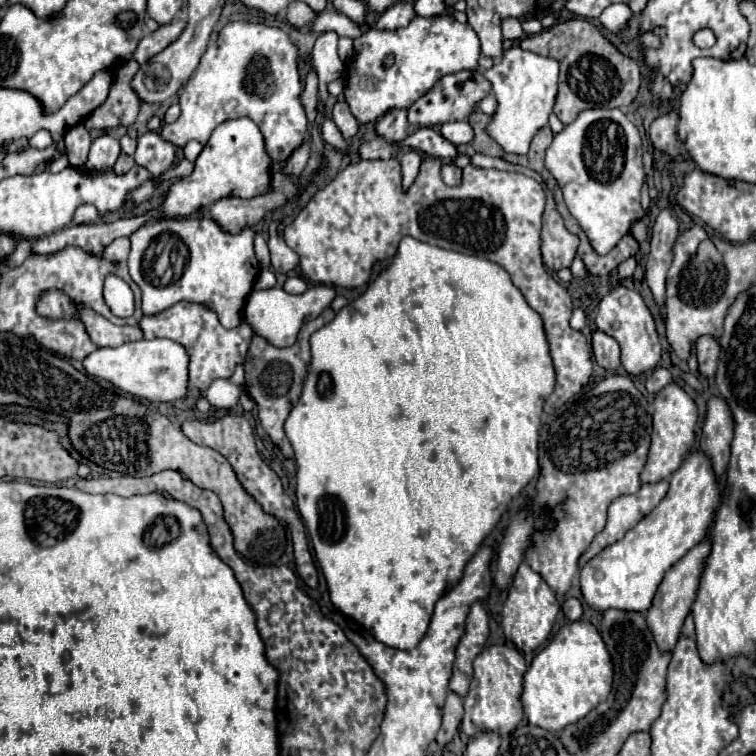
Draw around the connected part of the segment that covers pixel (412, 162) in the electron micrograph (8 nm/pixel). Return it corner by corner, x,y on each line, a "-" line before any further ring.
407,151
401,155
401,173
403,173
403,189
409,189
409,185
415,181
421,165
421,155
417,151

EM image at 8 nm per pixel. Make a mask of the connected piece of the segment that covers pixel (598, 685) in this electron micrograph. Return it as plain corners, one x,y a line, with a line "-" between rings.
587,621
567,623
561,627
561,631
557,631
549,645
535,655
529,671
523,677
523,713
531,725
551,733
563,731
567,725
577,723
607,699
611,681
611,657
607,657
599,631

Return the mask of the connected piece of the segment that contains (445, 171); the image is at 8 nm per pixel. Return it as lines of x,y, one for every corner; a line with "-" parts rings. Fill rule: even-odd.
443,163
441,165
441,179
447,185
459,185
459,181
461,181
461,169
455,163

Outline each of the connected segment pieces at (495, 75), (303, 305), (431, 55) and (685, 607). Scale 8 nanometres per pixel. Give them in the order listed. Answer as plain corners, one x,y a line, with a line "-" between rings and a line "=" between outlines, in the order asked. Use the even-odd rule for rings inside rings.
513,45
503,53
503,57
483,73
497,97
497,111
491,117
487,133
507,151
515,155
525,155
529,151
529,143
533,135
547,125
547,119
553,111
555,97
557,97
557,77
559,77
559,63
549,57
541,57
521,47
=
313,285
303,295
289,295
281,287
253,291
245,305
245,321
251,323
255,333
263,333
263,337
267,337
267,341
271,341
273,345
287,347
295,343
301,325
319,317
319,313
323,313
333,299
335,289
329,285
=
449,15
415,17
407,27
395,31
369,29
365,35
355,39
355,61
353,67
349,67
343,75
345,97
355,119
361,123
369,123
381,117
383,113
387,113
389,109
409,109
419,97
423,97
429,89
433,89
433,85
445,75
459,71
479,71
479,59
481,59
481,47
477,33
471,29
471,25
459,23
-
387,55
395,57
395,65
389,69
385,69
381,63
=
705,539
701,541
699,545
695,545
683,559
679,559
663,577
657,593
655,593
655,599
653,599
653,605
647,613
647,623
649,623
649,629
653,631
653,637
659,645
661,651
671,651
679,639
679,633
681,633
681,627
683,627
683,621
685,617
691,613
691,605
697,597
697,589
699,589
699,579
701,579
701,573
703,573
703,567
705,567
705,559
709,557
711,553
711,541

